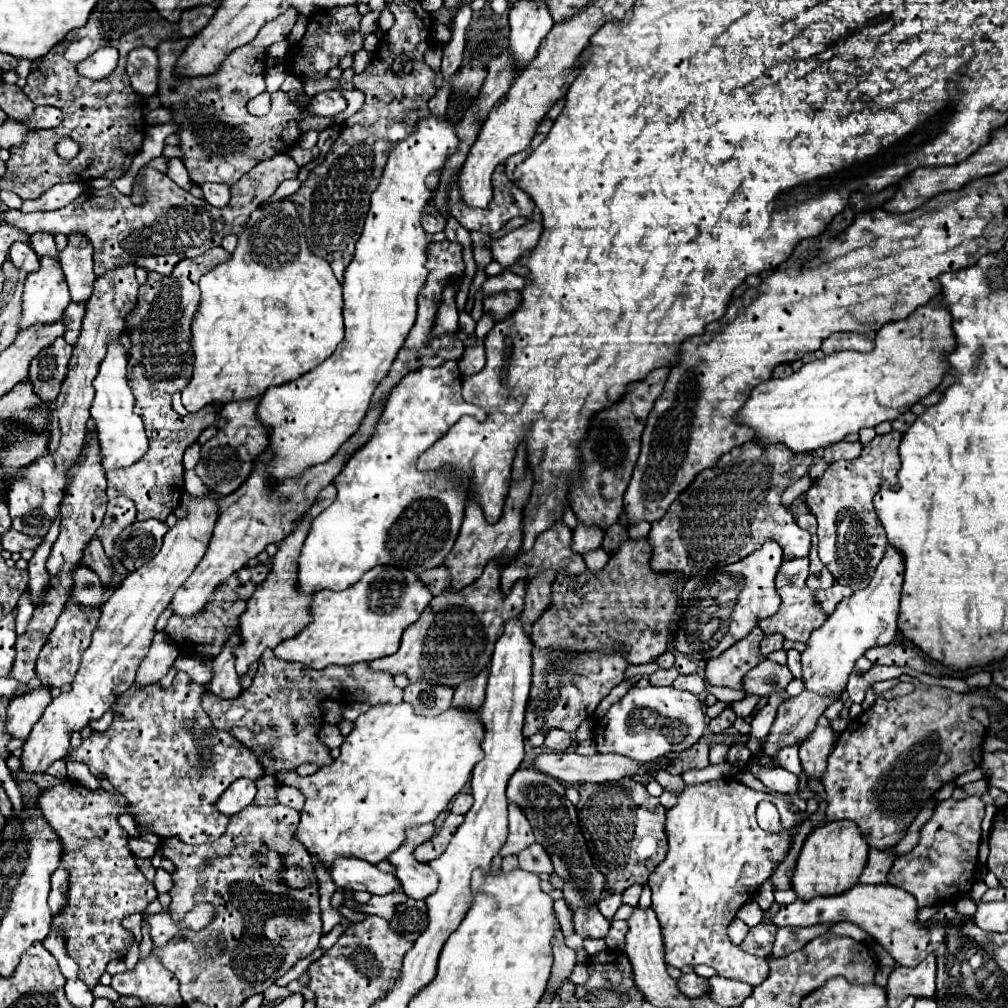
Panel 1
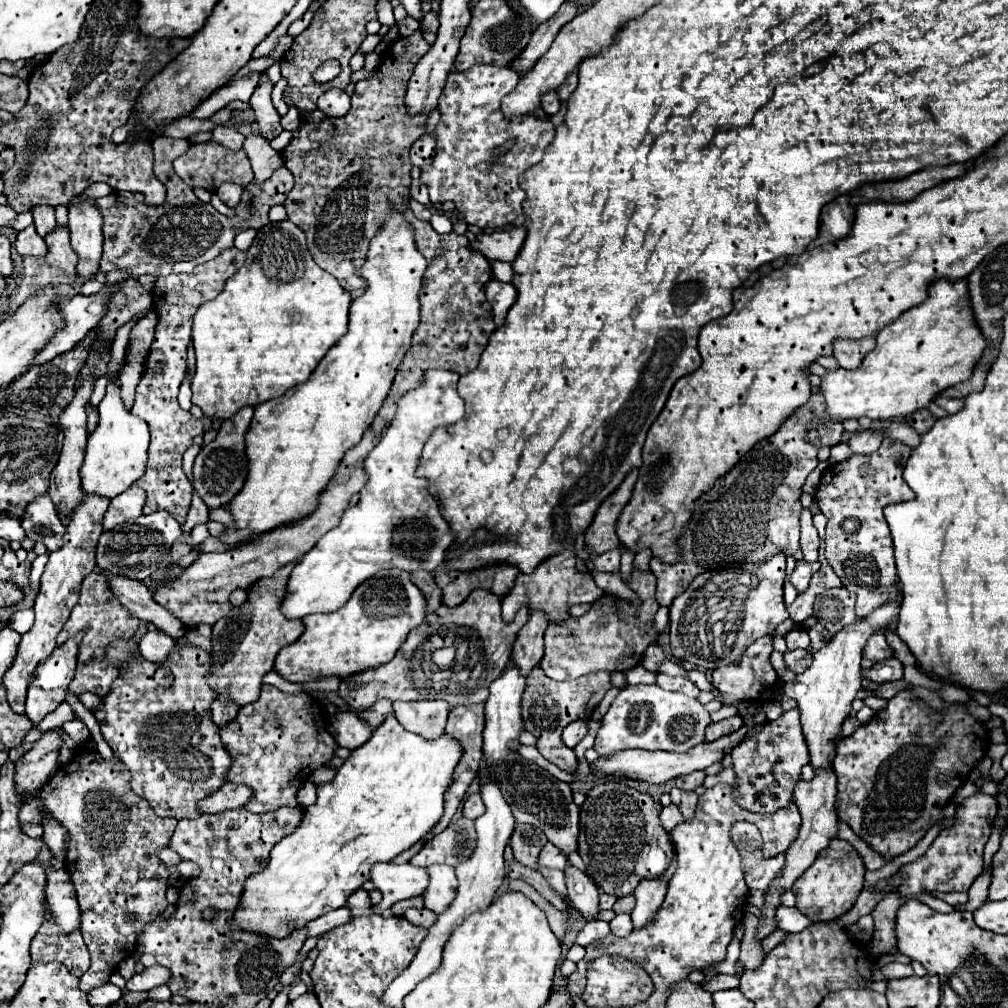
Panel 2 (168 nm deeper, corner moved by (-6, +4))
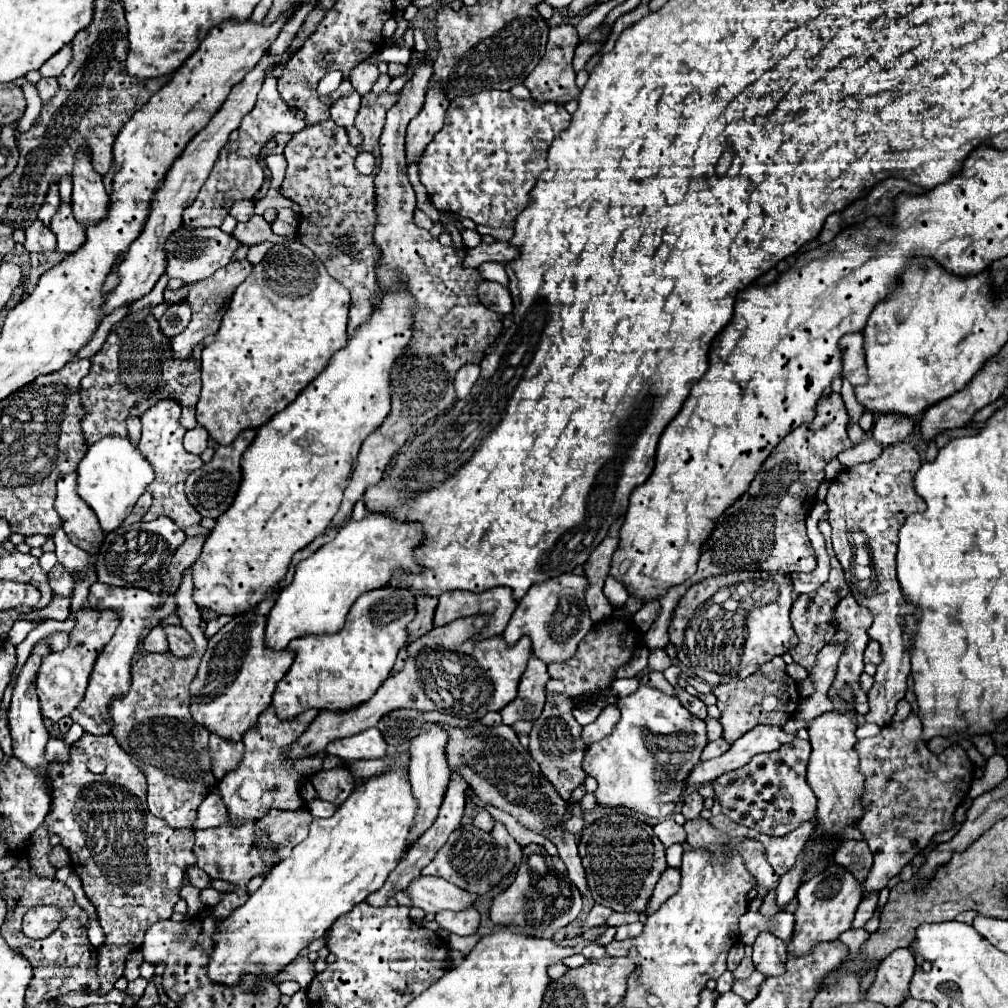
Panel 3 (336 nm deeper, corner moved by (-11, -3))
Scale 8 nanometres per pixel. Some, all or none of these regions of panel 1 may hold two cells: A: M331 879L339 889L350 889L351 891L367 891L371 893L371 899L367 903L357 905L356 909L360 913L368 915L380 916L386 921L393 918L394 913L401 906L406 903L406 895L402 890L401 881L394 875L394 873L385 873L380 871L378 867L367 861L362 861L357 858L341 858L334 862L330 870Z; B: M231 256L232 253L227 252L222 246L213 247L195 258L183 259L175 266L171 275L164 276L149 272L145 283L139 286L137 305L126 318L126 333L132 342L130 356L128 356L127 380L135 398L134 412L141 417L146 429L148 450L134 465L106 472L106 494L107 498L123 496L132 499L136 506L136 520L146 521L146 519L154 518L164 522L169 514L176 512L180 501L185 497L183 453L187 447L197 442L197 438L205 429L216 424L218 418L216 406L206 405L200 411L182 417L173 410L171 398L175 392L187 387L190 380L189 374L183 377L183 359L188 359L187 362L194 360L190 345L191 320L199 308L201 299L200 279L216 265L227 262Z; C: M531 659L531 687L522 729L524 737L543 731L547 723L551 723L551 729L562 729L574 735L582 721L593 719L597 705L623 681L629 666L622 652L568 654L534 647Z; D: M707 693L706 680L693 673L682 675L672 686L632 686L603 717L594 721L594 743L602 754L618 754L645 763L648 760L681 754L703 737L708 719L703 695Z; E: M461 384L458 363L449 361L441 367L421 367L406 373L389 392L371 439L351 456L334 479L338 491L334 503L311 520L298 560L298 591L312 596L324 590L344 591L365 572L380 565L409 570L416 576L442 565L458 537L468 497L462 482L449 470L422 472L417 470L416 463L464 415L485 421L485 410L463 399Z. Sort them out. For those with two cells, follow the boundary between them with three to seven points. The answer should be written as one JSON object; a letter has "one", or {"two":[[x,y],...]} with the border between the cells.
{"A":{"two":[[401,888],[396,888],[389,894],[373,894],[371,896]]},"B":"one","C":"one","D":{"two":[[672,686],[691,691],[702,697]]},"E":"one"}

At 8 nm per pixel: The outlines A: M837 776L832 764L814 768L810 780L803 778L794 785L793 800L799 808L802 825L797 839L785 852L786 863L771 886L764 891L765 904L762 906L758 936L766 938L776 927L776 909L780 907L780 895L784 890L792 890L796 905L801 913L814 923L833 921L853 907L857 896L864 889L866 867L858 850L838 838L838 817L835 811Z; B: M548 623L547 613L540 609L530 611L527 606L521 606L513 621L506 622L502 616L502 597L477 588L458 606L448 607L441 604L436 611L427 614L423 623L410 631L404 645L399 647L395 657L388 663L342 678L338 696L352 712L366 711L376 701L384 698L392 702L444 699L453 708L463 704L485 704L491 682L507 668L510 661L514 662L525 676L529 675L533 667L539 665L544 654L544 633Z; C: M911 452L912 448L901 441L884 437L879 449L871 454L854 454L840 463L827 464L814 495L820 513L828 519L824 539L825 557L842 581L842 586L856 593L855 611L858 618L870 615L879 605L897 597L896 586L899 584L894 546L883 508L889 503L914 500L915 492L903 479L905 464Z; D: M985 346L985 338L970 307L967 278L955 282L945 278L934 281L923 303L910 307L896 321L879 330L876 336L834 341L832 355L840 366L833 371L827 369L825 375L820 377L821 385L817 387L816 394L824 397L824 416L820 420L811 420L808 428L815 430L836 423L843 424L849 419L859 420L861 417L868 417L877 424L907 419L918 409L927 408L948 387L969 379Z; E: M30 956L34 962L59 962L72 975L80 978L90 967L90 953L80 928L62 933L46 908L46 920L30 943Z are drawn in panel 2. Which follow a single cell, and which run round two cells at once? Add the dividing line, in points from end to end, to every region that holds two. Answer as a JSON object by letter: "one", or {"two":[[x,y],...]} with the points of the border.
{"A":{"two":[[836,836],[816,855],[812,863],[792,883],[792,889]]},"B":{"two":[[530,611],[528,619],[514,638],[511,647],[511,660]]},"C":"one","D":{"two":[[876,336],[875,345],[862,358],[857,368],[850,369],[839,366]]},"E":"one"}

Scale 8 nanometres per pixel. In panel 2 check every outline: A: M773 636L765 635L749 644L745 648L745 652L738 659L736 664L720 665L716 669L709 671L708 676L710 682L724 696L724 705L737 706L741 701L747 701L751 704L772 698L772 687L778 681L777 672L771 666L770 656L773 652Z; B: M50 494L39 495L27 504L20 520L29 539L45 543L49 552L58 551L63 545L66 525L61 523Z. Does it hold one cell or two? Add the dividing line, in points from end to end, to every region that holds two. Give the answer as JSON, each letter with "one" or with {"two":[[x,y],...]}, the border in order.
{"A":"one","B":"one"}

